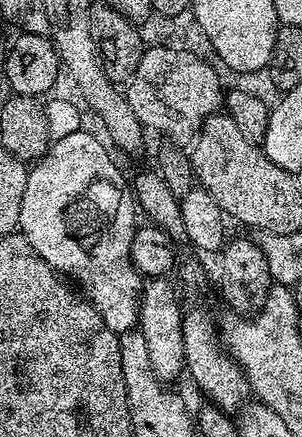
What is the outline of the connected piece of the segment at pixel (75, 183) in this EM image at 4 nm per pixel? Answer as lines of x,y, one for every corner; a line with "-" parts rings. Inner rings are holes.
81,130
77,134
52,140
47,146
47,153
30,165
25,194
21,194
18,231
50,268
60,274
72,272
77,279
83,280
82,291
97,314
101,314
105,326
122,334
132,331
138,325
139,303
145,283
144,277
135,271
130,261
137,227
137,205
132,185
123,177
114,158
107,153
108,145
87,131

